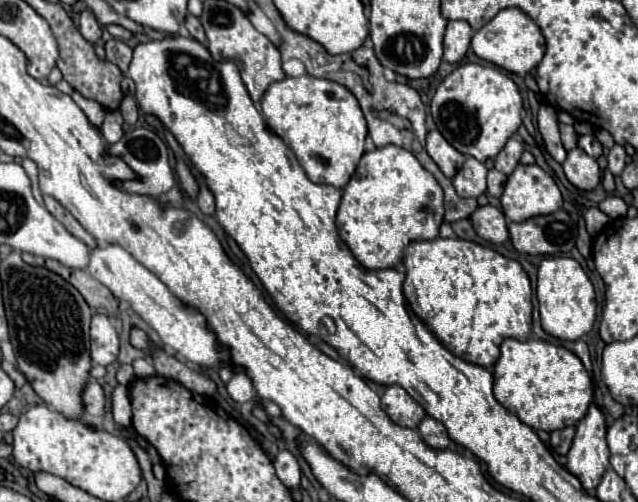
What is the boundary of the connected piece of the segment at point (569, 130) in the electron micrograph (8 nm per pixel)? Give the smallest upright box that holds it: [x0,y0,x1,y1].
[558,124,578,150]

